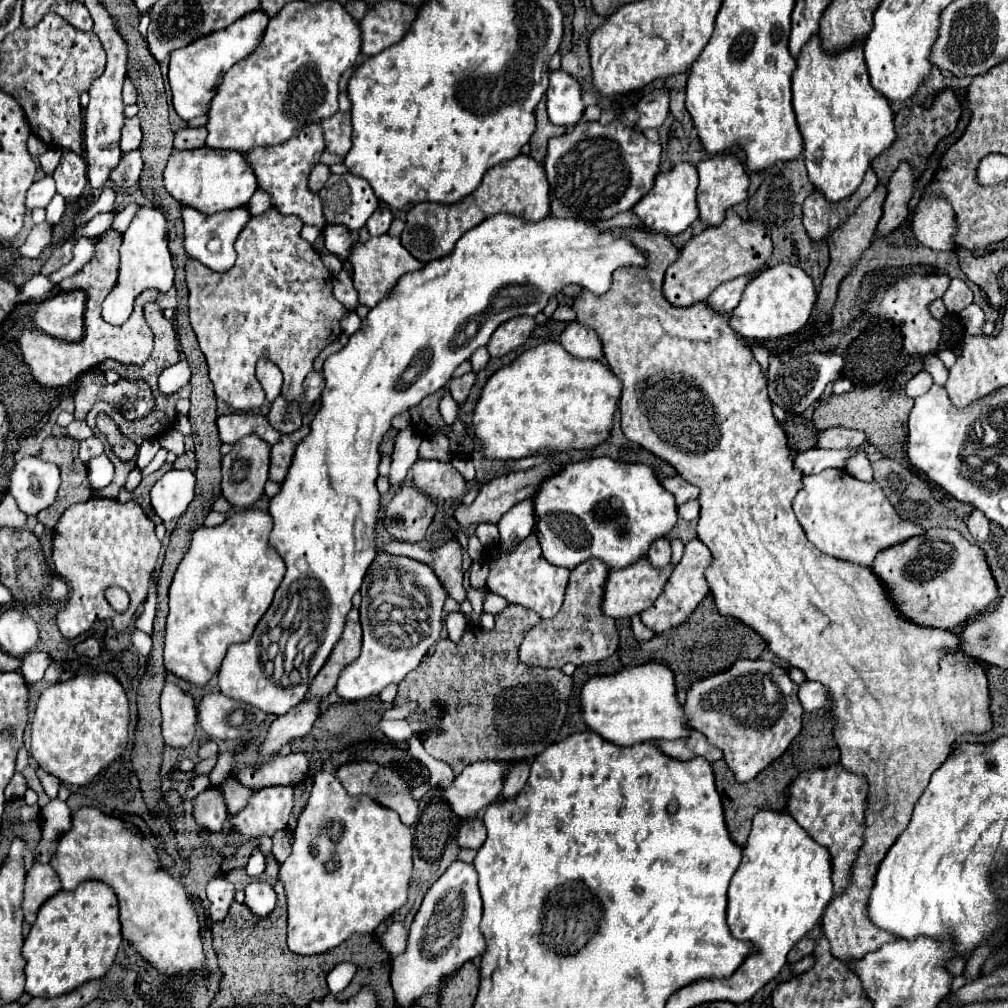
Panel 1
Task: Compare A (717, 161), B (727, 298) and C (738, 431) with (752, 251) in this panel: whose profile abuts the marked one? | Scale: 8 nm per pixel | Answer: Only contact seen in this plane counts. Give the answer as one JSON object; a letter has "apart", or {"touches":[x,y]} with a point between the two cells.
{"A":{"touches":[722,220]},"B":{"touches":[725,282]},"C":{"touches":[666,298]}}

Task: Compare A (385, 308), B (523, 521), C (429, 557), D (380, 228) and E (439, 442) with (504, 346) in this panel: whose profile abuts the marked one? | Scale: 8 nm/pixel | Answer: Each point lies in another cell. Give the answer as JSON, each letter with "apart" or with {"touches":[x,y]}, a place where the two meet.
{"A":{"touches":[505,321]},"B":"apart","C":"apart","D":"apart","E":"apart"}

